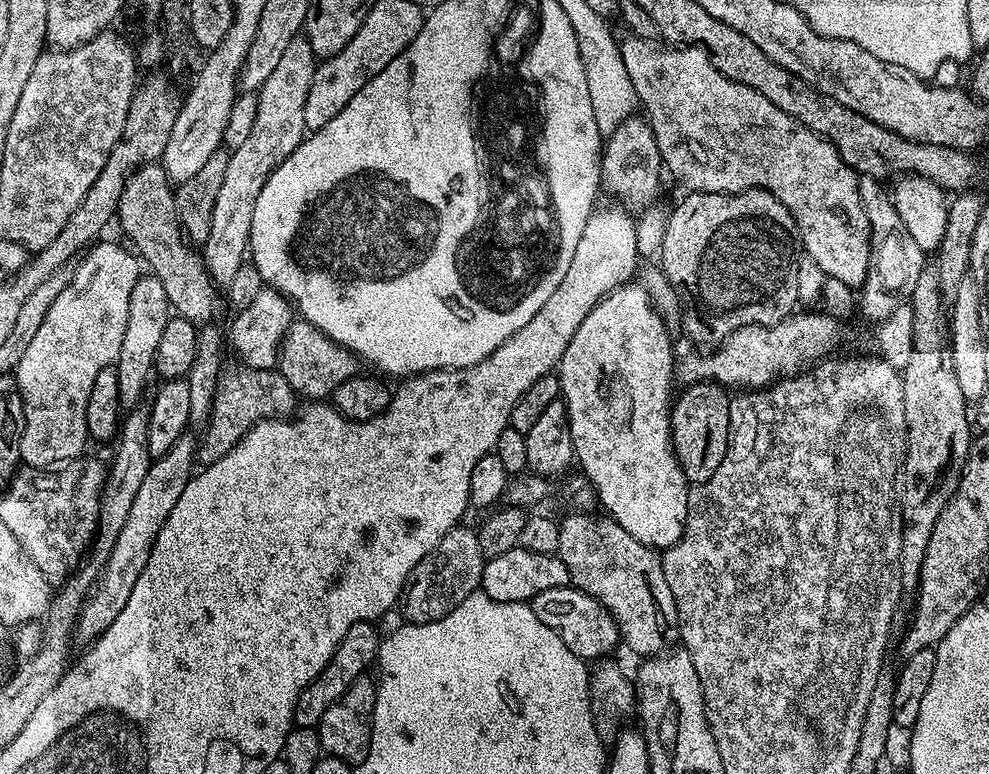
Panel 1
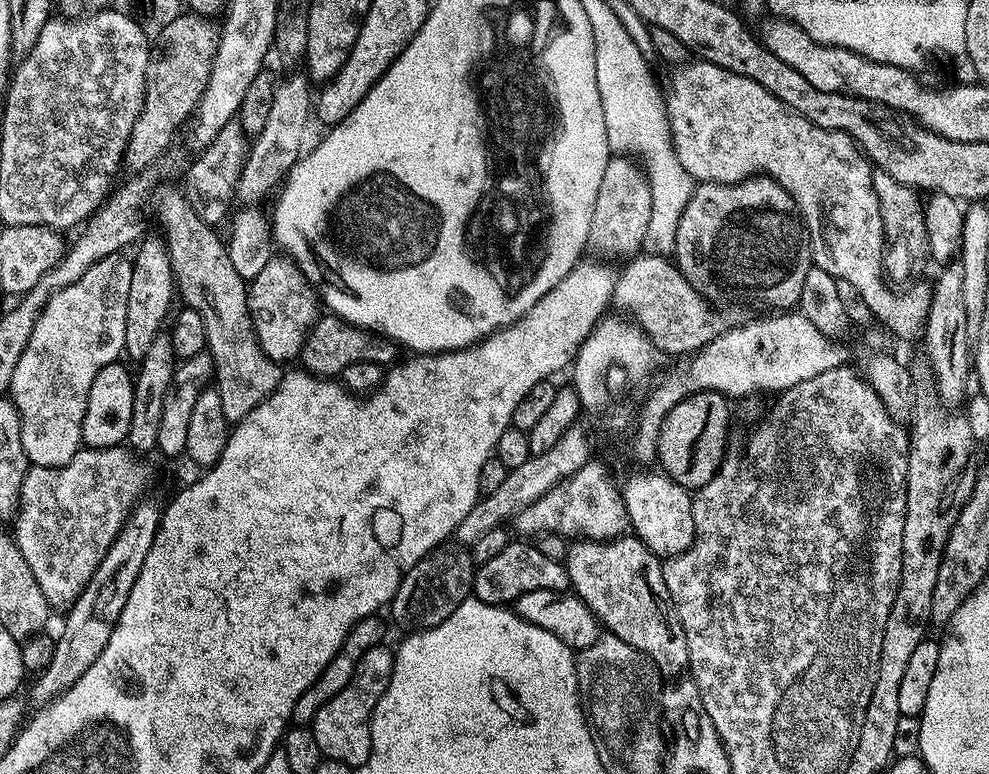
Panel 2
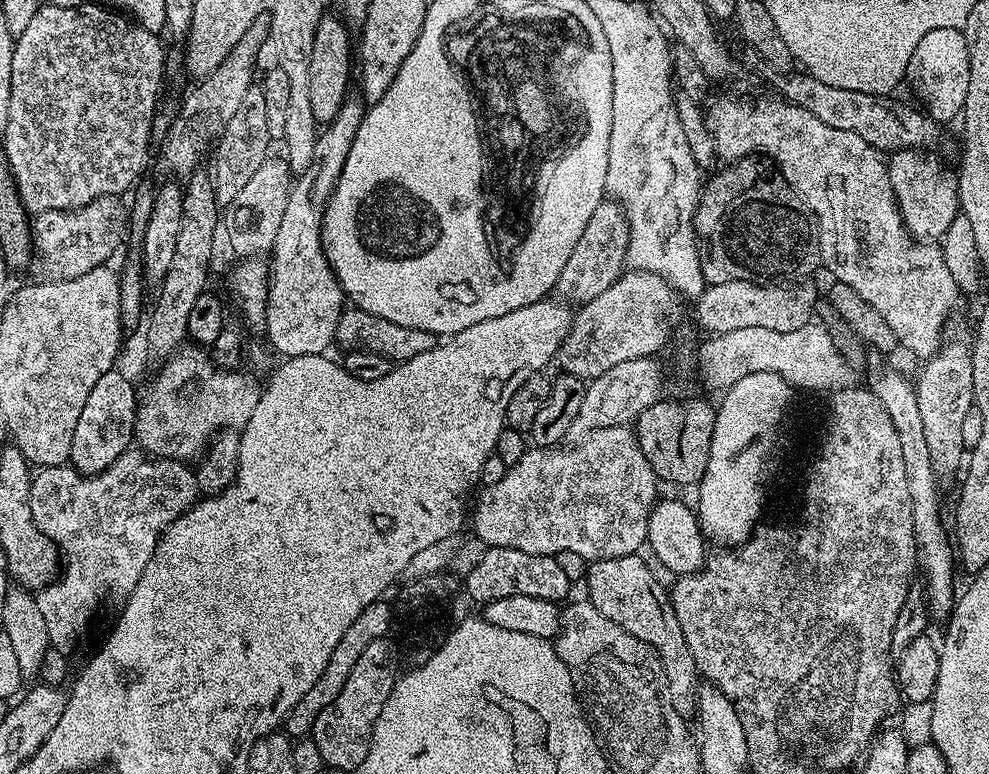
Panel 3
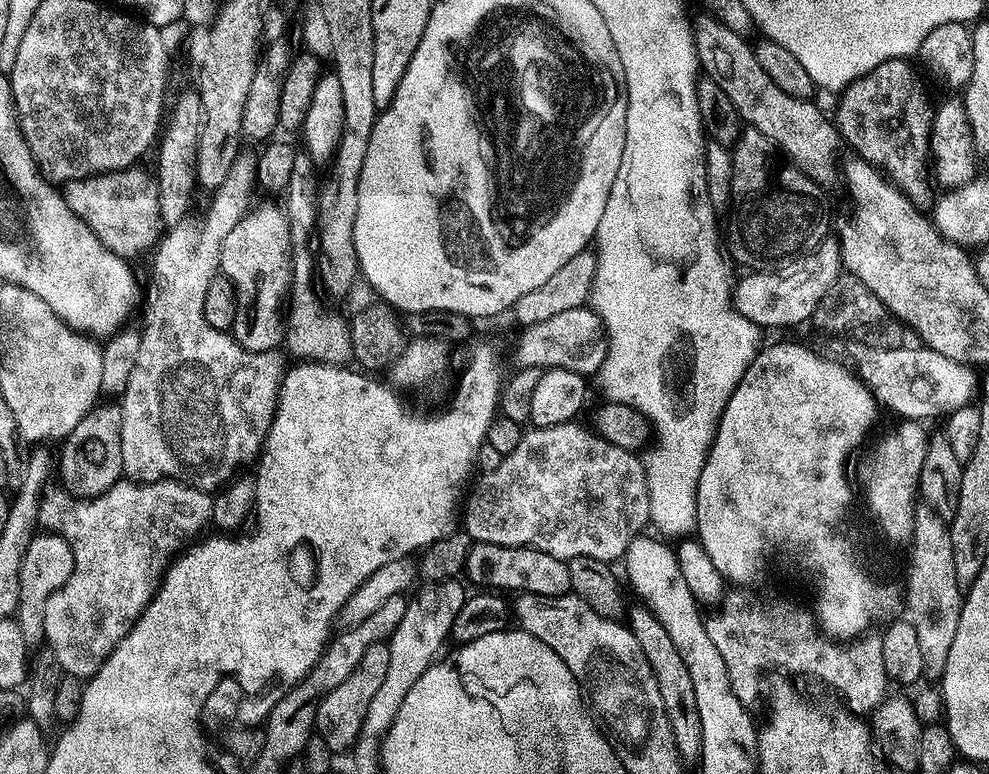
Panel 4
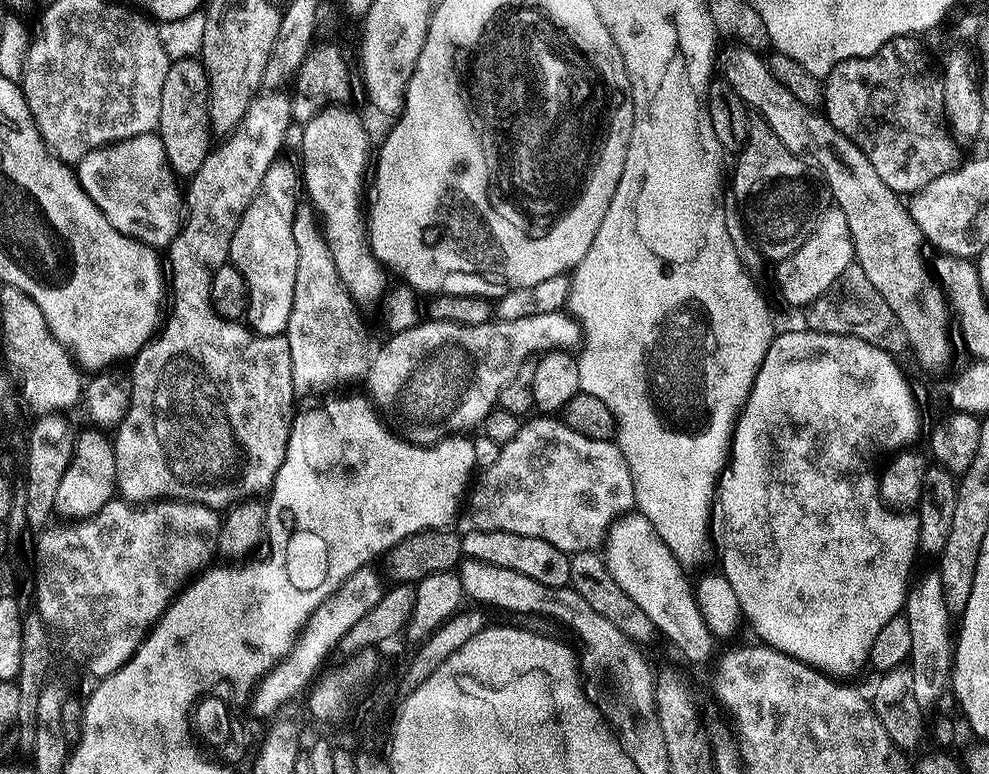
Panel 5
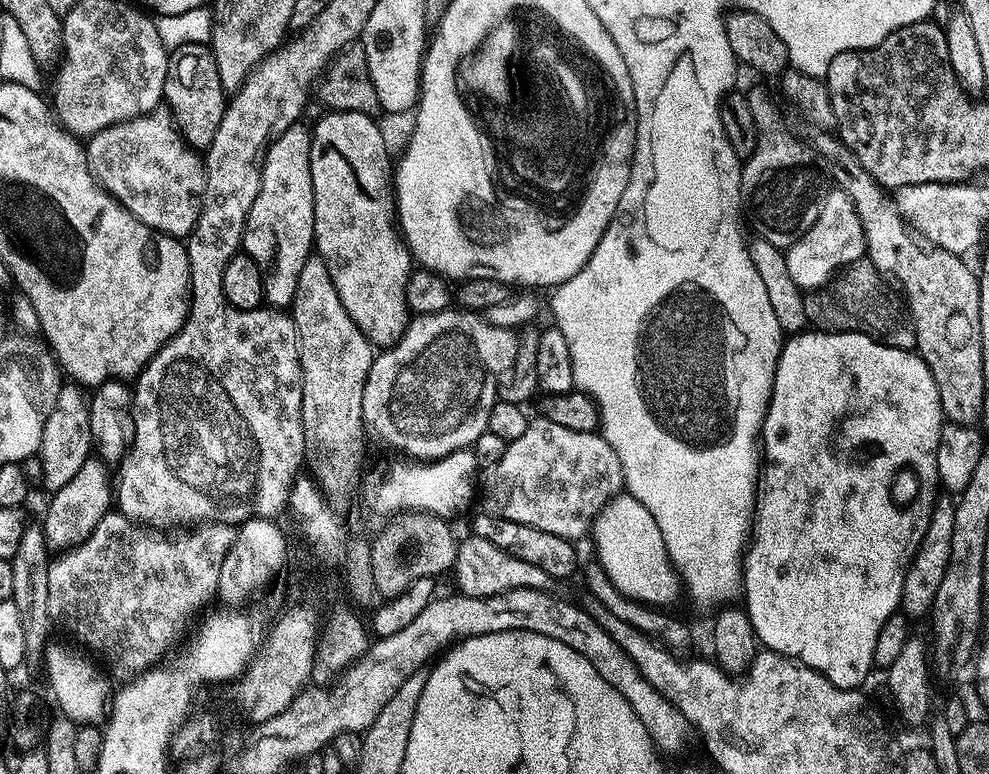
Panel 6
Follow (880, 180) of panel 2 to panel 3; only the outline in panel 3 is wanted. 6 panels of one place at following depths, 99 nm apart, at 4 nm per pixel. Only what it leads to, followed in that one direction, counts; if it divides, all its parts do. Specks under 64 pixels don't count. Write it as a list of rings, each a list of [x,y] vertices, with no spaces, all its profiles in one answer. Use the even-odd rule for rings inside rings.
[[[901,150],[891,153],[886,160],[900,217],[904,219],[908,233],[920,242],[939,241],[960,212],[957,173],[947,172],[938,157],[928,155],[932,154],[924,150]]]

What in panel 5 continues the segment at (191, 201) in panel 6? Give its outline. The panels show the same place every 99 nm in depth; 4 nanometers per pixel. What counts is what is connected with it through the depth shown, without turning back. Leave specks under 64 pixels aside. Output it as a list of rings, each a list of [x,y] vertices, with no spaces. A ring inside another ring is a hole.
[[[147,132],[134,139],[123,140],[106,148],[92,152],[80,160],[75,169],[82,190],[96,203],[98,210],[106,214],[106,222],[114,226],[123,236],[129,236],[139,244],[157,250],[167,249],[182,227],[182,190],[176,186],[178,178],[168,164],[166,150],[156,132]]]

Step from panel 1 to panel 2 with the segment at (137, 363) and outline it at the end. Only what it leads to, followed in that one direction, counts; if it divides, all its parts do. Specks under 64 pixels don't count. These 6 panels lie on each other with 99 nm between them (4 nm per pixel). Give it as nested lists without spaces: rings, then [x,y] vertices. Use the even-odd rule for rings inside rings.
[[[145,235],[143,239],[141,239],[139,243],[135,245],[134,253],[135,252],[136,256],[134,255],[134,259],[132,260],[132,273],[130,274],[130,291],[128,293],[128,297],[126,298],[126,342],[124,343],[124,352],[127,353],[127,355],[132,355],[133,361],[139,362],[146,354],[146,350],[150,350],[150,342],[152,342],[156,335],[159,335],[159,332],[161,331],[160,326],[168,310],[172,306],[172,296],[174,300],[174,293],[176,292],[176,279],[174,279],[172,276],[172,267],[170,266],[170,254],[168,253],[168,245],[164,243],[163,239],[161,239],[159,235]]]

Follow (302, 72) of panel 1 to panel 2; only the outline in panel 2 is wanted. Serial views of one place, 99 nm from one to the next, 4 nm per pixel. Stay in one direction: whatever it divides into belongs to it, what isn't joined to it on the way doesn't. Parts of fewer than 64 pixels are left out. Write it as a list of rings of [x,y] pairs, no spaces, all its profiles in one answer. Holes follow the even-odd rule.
[[[303,75],[300,76],[294,77],[286,84],[277,83],[270,115],[266,117],[266,126],[262,126],[260,133],[251,141],[248,157],[238,178],[236,195],[241,201],[244,199],[244,202],[256,202],[254,200],[266,195],[272,187],[275,189],[292,171],[302,155],[302,149],[305,147],[304,127],[308,124],[308,116],[310,120],[310,84]]]

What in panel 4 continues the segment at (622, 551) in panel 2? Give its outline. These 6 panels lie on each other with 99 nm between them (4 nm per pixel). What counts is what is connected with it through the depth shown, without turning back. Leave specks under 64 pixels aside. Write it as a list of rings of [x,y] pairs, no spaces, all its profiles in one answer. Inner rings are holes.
[[[647,606],[629,607],[626,612],[626,623],[631,628],[634,638],[638,638],[638,646],[642,646],[642,654],[650,662],[658,684],[662,690],[662,702],[666,706],[666,716],[674,730],[674,738],[681,753],[699,753],[702,742],[702,718],[696,695],[694,695],[694,678],[690,670],[686,670],[686,662],[682,654],[678,654],[678,646],[666,634],[666,626],[655,616]]]

